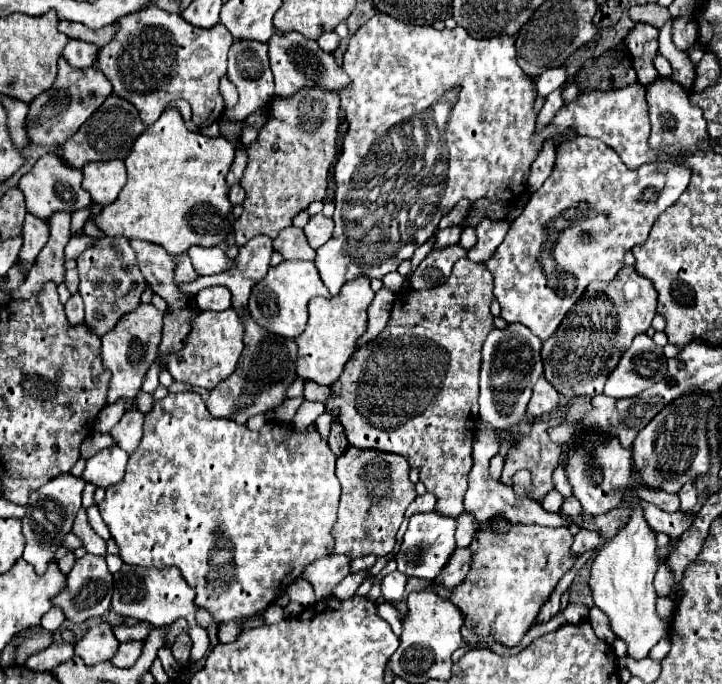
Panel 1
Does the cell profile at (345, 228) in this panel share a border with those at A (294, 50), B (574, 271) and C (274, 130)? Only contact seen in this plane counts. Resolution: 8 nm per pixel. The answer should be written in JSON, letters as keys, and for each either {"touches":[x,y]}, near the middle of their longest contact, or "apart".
{"A":{"touches":[348,77]},"B":{"touches":[616,152]},"C":{"touches":[339,104]}}

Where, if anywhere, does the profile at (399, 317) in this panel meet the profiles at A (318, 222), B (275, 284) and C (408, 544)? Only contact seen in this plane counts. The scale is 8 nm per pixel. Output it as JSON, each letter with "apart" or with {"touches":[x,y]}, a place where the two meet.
{"A":"apart","B":"apart","C":{"touches":[443,515]}}

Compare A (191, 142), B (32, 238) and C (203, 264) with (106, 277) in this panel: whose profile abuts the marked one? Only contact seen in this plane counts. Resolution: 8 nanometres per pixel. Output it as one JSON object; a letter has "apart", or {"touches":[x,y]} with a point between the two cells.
{"A":{"touches":[119,237]},"B":"apart","C":"apart"}

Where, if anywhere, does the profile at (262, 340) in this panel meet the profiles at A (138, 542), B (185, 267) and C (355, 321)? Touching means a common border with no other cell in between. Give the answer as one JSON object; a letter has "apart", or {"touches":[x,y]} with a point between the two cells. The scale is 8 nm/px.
{"A":{"touches":[221,417]},"B":"apart","C":{"touches":[296,358]}}

